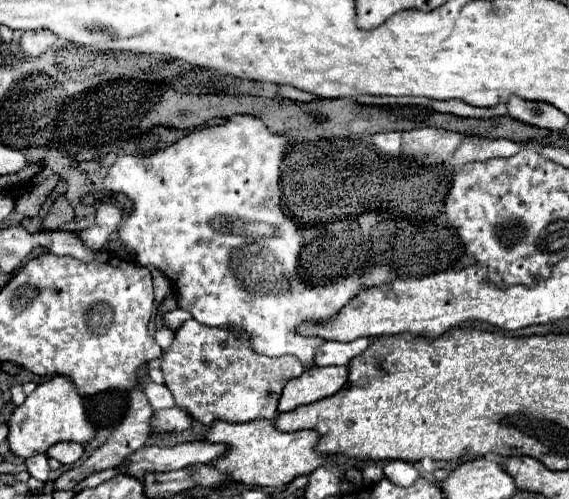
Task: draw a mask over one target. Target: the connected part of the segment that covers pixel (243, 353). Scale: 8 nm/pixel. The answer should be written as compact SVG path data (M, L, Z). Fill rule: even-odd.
M189 319L177 329L173 343L161 355L161 373L163 373L165 385L175 397L175 405L185 409L193 419L209 427L211 421L215 419L221 419L227 423L247 423L257 419L273 421L279 415L277 403L285 383L299 377L303 373L303 365L299 365L295 357L267 357L257 353L251 347L249 337L243 333L237 333L235 329L205 327L205 325L199 325L195 319Z

